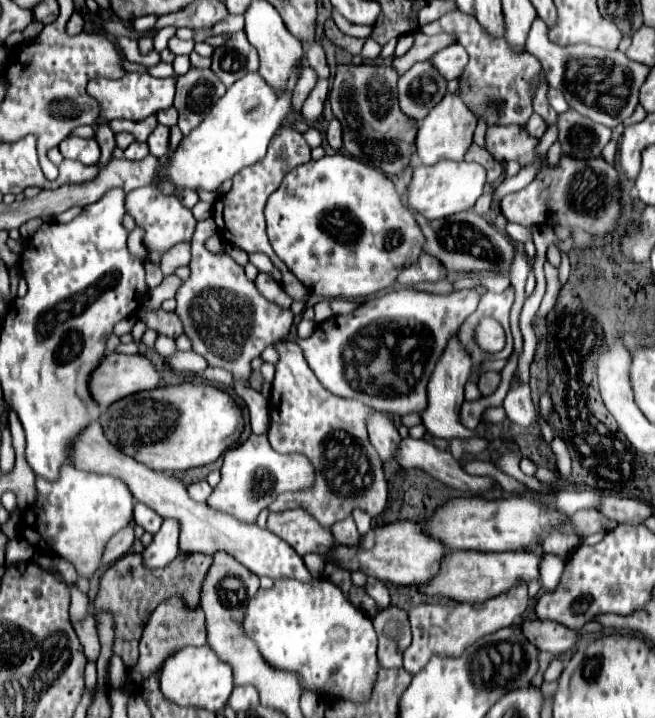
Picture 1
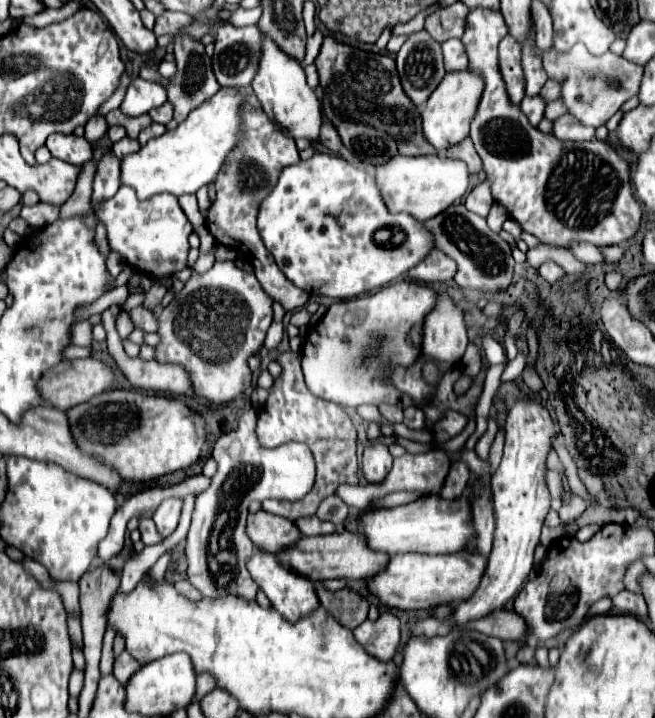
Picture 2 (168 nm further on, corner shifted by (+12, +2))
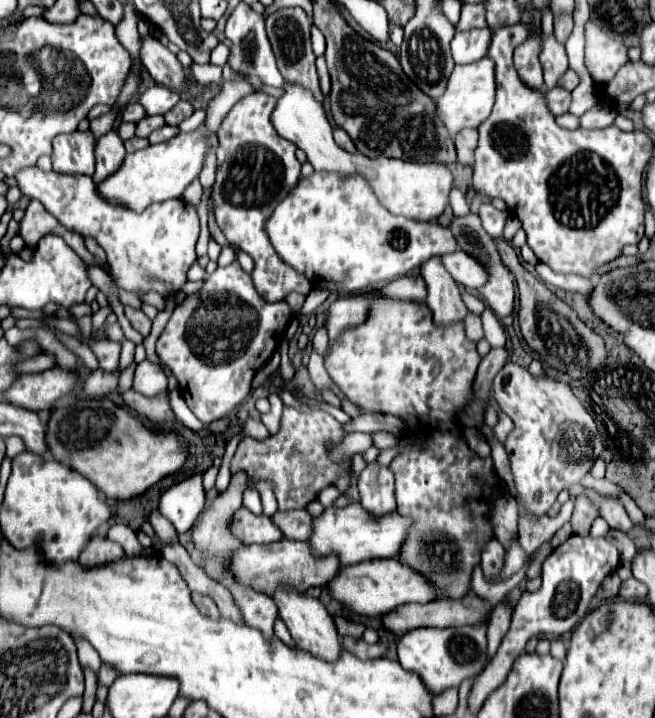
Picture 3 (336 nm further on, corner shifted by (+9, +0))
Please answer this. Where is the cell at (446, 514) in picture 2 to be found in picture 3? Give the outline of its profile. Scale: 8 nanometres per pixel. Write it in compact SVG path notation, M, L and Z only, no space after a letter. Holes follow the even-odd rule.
M349 503L347 507L335 509L327 507L319 517L311 519L311 555L313 557L329 557L335 555L341 565L353 565L367 559L383 559L383 557L395 557L403 545L403 539L407 537L407 529L411 525L411 519L399 517L397 513L391 513L383 519L371 519L367 511L361 509L359 503Z

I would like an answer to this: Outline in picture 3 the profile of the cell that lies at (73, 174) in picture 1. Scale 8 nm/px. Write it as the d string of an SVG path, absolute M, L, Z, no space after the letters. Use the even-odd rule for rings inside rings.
M29 167L19 171L17 175L19 181L19 189L23 195L37 199L43 203L43 207L67 229L73 233L79 233L83 239L85 237L93 237L103 251L107 253L107 263L111 269L111 279L117 287L131 291L135 295L143 295L149 291L157 291L161 297L169 299L173 297L185 283L187 283L187 271L189 267L195 263L197 255L195 255L195 243L199 237L199 219L197 219L197 211L193 205L185 203L183 199L171 199L171 201L163 201L163 203L155 203L151 207L147 207L141 215L139 213L131 213L127 209L115 207L111 203L107 203L105 199L99 197L95 183L91 177L85 175L59 175L55 171L41 171L39 167Z

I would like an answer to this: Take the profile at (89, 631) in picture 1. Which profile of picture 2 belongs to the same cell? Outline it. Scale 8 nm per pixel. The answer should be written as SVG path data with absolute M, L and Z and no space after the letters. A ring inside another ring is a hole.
M78 667L72 669L72 675L70 675L70 695L78 697L80 695L80 689L82 689L82 681L84 681L84 675Z

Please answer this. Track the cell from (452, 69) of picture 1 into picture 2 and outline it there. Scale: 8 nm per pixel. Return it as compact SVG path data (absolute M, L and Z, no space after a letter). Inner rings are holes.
M448 39L448 41L442 45L442 53L444 53L446 73L466 71L466 67L468 67L468 57L466 57L466 53L464 53L464 47L460 45L460 39Z

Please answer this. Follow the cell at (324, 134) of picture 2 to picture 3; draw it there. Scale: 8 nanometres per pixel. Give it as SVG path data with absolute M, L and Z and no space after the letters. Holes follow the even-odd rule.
M335 127L333 135L335 135L335 143L337 143L339 147L343 147L343 149L345 149L345 151L349 151L349 153L357 153L357 147L353 145L351 137L347 135L347 131L343 131L341 127Z

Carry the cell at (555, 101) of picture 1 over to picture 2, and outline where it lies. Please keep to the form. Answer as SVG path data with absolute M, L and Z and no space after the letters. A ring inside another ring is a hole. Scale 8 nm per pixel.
M548 79L548 81L546 81L546 85L544 85L544 87L542 87L542 91L540 91L540 97L542 97L546 103L556 101L556 99L560 97L560 85L556 85L556 81Z

